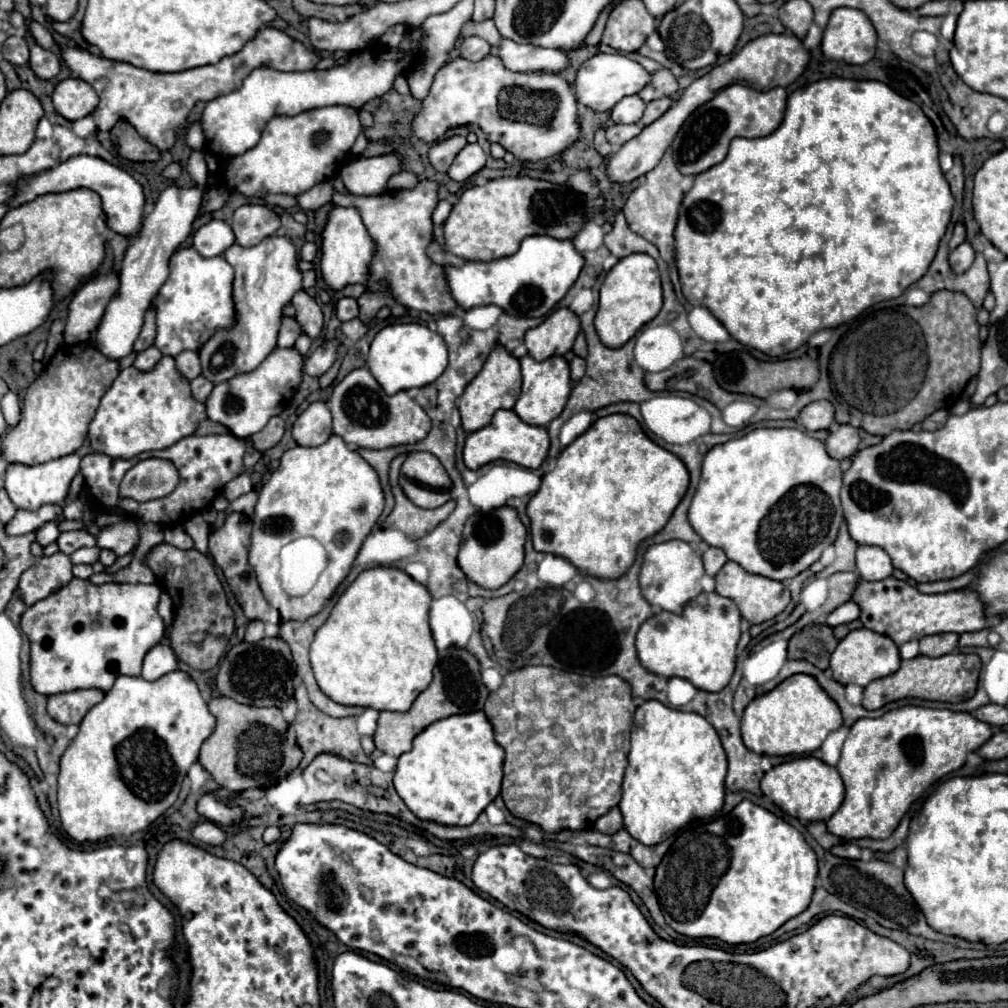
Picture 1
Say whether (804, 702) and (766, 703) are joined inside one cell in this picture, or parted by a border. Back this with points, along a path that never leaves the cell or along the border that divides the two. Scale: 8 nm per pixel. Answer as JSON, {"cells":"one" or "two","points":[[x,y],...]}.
{"cells":"one","points":[[781,701]]}

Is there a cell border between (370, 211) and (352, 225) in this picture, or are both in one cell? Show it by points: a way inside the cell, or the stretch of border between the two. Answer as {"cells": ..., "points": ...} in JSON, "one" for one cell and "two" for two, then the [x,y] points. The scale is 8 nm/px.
{"cells":"two","points":[[334,205],[355,207],[360,212],[363,224],[365,224],[371,238],[377,245],[375,257],[369,266],[370,278],[367,285]]}

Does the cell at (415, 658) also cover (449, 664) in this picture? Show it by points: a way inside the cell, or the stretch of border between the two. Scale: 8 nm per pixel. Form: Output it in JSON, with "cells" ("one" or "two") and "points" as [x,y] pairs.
{"cells":"two","points":[[380,711],[406,712],[409,710],[417,696],[423,690],[426,690],[432,682],[434,669],[438,664],[440,653]]}

